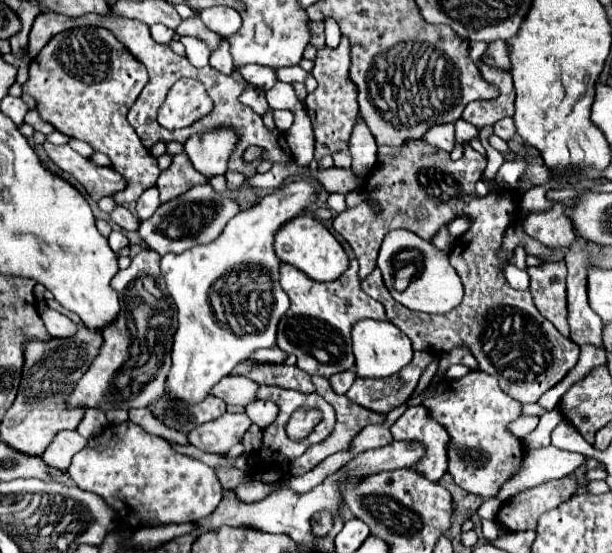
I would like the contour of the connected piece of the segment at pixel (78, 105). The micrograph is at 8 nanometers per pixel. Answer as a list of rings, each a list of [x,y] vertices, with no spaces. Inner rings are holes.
[[[89,26],[89,28],[73,28],[73,30],[65,30],[65,32],[57,34],[39,52],[39,56],[33,58],[33,62],[29,66],[29,78],[21,86],[21,90],[35,98],[37,112],[45,122],[53,124],[65,136],[83,140],[83,142],[91,144],[93,150],[103,152],[103,154],[109,156],[111,166],[127,182],[125,190],[121,190],[117,194],[111,194],[111,198],[115,200],[115,204],[129,204],[129,202],[135,202],[147,188],[155,186],[157,176],[161,172],[161,170],[157,170],[157,164],[155,164],[153,156],[141,144],[141,140],[131,130],[131,126],[129,126],[129,122],[125,118],[127,110],[135,104],[135,100],[137,100],[137,96],[139,96],[139,92],[143,90],[145,84],[147,84],[145,66],[139,60],[135,60],[129,54],[129,50],[109,30]]]

